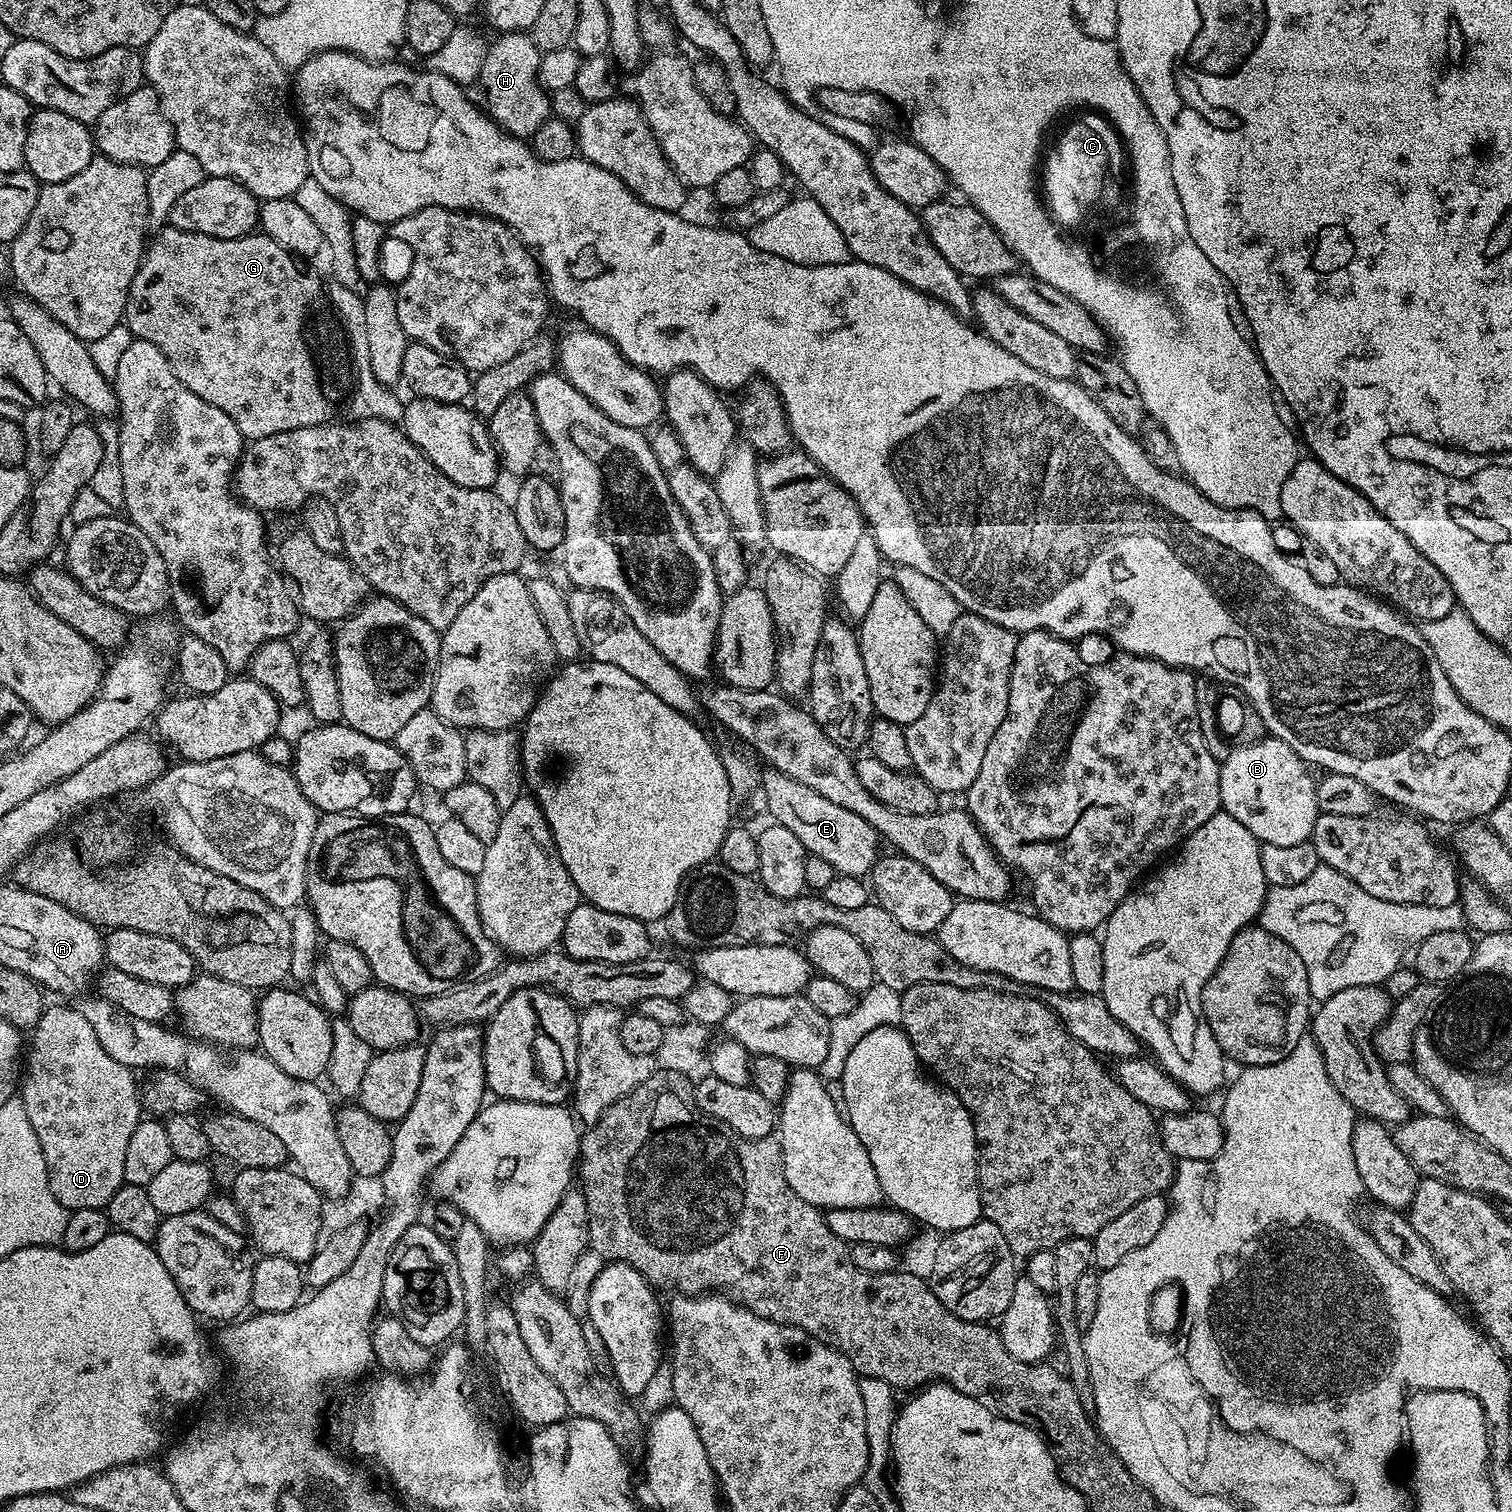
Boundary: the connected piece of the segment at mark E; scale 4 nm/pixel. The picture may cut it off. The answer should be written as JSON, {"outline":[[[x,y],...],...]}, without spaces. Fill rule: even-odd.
{"outline":[[[775,770],[763,773],[763,792],[764,804],[772,815],[771,819],[793,832],[808,855],[830,862],[830,866],[834,866],[841,876],[864,878],[871,873],[881,855],[882,840],[870,822],[858,818],[858,814],[850,814],[850,810],[830,802],[830,798],[822,798],[818,790],[810,790],[810,786],[802,786],[802,782],[794,782],[794,778]]]}

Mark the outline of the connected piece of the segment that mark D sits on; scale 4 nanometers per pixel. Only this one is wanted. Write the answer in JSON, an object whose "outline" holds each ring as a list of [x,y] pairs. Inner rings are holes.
{"outline":[[[56,1004],[45,1007],[44,1012],[40,1016],[40,1021],[37,1022],[35,1028],[31,1029],[30,1036],[32,1036],[32,1049],[27,1049],[26,1052],[26,1075],[22,1080],[22,1087],[18,1092],[18,1099],[26,1106],[26,1118],[30,1118],[30,1126],[34,1126],[34,1134],[38,1134],[38,1142],[42,1146],[42,1154],[46,1158],[46,1166],[48,1167],[48,1181],[50,1182],[50,1190],[54,1190],[54,1198],[58,1198],[58,1202],[62,1202],[62,1206],[69,1210],[78,1208],[103,1208],[107,1209],[110,1198],[114,1198],[114,1194],[124,1184],[124,1171],[126,1170],[126,1146],[130,1143],[130,1134],[134,1134],[134,1130],[139,1126],[142,1119],[142,1092],[138,1087],[138,1080],[136,1084],[137,1073],[133,1069],[122,1066],[122,1062],[116,1062],[114,1058],[110,1058],[110,1054],[102,1048],[102,1042],[98,1042],[98,1034],[94,1034],[94,1026],[90,1026],[90,1022],[80,1013],[79,1007],[72,1006],[67,1008],[64,1004]]]}

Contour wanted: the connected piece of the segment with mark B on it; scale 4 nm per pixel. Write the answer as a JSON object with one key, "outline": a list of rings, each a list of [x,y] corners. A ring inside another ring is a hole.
{"outline":[[[1275,738],[1256,740],[1253,744],[1244,744],[1241,748],[1233,747],[1228,757],[1220,765],[1220,806],[1229,812],[1261,845],[1296,846],[1311,841],[1314,822],[1318,815],[1316,807],[1316,780],[1311,776],[1309,765],[1286,742]]]}

